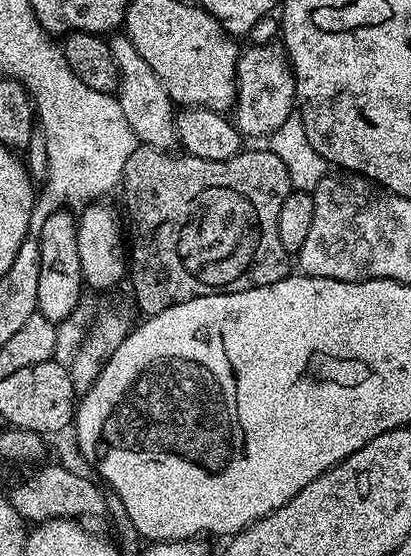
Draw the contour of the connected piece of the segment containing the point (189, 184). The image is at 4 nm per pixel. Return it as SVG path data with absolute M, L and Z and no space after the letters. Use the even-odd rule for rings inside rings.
M138 146L126 158L122 181L124 204L128 207L127 239L136 236L136 220L144 220L144 224L152 220L152 244L136 244L136 252L140 248L152 248L152 256L148 260L136 256L136 264L156 264L160 260L160 272L172 272L172 288L176 288L172 292L172 306L178 306L176 300L180 302L180 296L184 296L184 302L190 302L194 298L222 294L220 280L224 280L224 272L220 272L220 256L224 256L224 248L228 244L232 244L232 252L244 252L248 248L248 228L244 224L228 240L224 236L224 224L216 224L216 232L212 232L212 224L196 224L196 220L256 220L252 224L252 260L256 260L252 264L256 268L256 280L252 284L261 288L288 277L290 253L278 239L278 214L282 214L282 202L294 190L285 164L267 150L241 150L234 158L222 162L187 154L172 155L176 154ZM156 220L160 220L160 228L172 228L172 224L184 224L188 220L188 232L180 232L176 240L168 240L168 236L156 240ZM164 260L176 260L176 264L164 268Z

